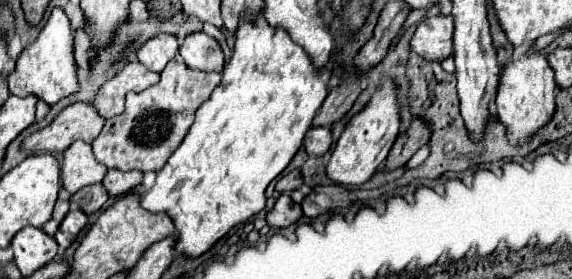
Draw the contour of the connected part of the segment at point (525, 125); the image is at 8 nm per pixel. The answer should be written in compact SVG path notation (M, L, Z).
M525 49L515 51L507 67L501 71L499 95L495 99L497 117L507 129L511 145L525 145L541 127L545 127L555 113L555 81L547 69L547 57L541 53L525 55Z

